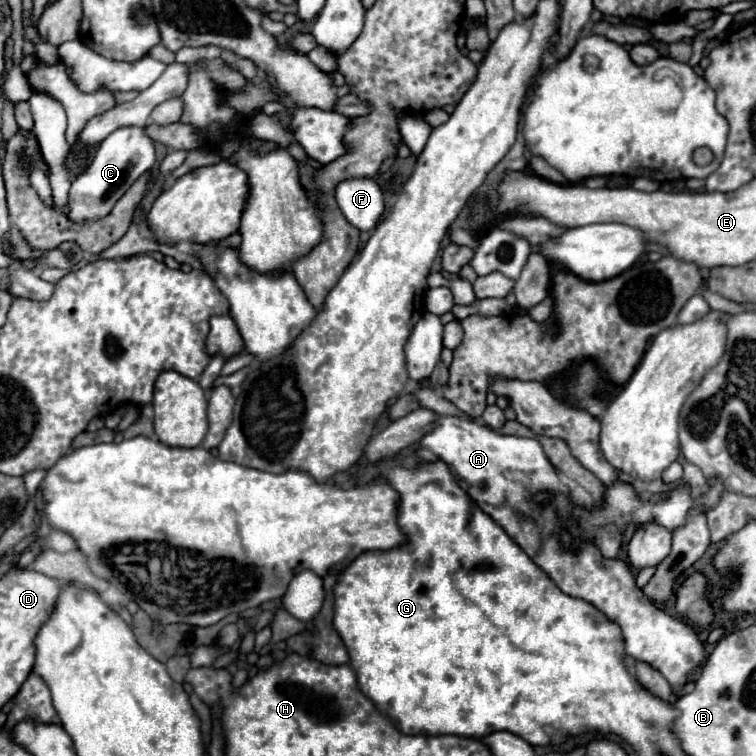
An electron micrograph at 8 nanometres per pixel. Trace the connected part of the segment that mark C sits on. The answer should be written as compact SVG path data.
M128 126L114 130L104 142L100 142L88 168L72 180L68 194L68 220L76 224L86 224L108 216L114 204L130 188L130 184L134 184L144 172L148 172L154 166L154 162L154 144L148 136L144 136L142 128Z

